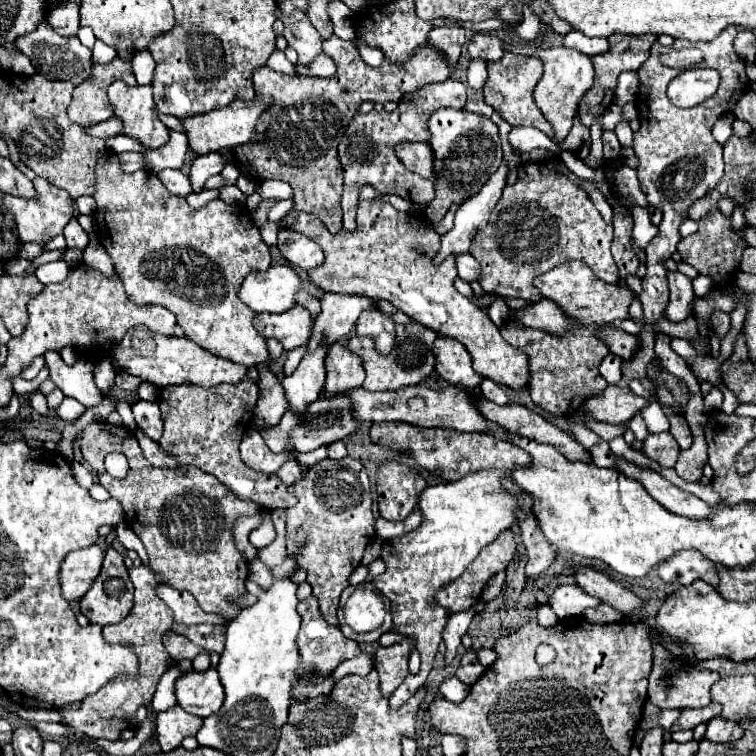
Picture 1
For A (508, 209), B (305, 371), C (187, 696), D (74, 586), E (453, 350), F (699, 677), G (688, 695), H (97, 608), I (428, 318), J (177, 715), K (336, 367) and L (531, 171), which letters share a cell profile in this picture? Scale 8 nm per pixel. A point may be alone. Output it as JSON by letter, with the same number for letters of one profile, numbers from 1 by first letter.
{"A":1,"B":2,"C":3,"D":4,"E":5,"F":6,"G":6,"H":7,"I":8,"J":9,"K":10,"L":1}

